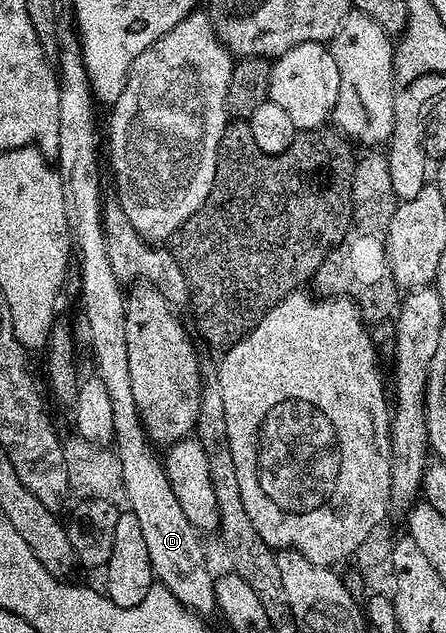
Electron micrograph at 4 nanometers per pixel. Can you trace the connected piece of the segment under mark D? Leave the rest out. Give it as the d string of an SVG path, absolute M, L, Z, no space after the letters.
M66 23L58 26L58 56L56 58L56 72L58 74L58 90L60 91L60 147L56 158L56 170L63 181L64 204L67 208L67 219L70 224L70 235L73 238L73 248L76 250L76 269L82 276L82 304L80 310L88 315L93 328L93 340L89 350L94 354L94 361L98 364L96 375L106 384L106 390L112 403L114 416L113 440L118 441L116 454L122 474L122 490L128 509L140 521L141 533L148 547L148 558L151 559L153 576L180 598L188 608L199 615L214 613L216 609L214 597L215 574L210 574L206 566L206 549L202 546L200 531L184 515L184 507L180 507L180 499L170 486L166 474L165 464L153 453L152 442L138 416L136 399L132 399L132 379L128 372L128 343L124 340L124 319L126 318L126 297L124 285L119 274L112 267L108 259L106 236L102 230L102 169L98 166L98 125L94 122L94 105L96 98L91 88L88 70L83 58L80 38L73 28Z

